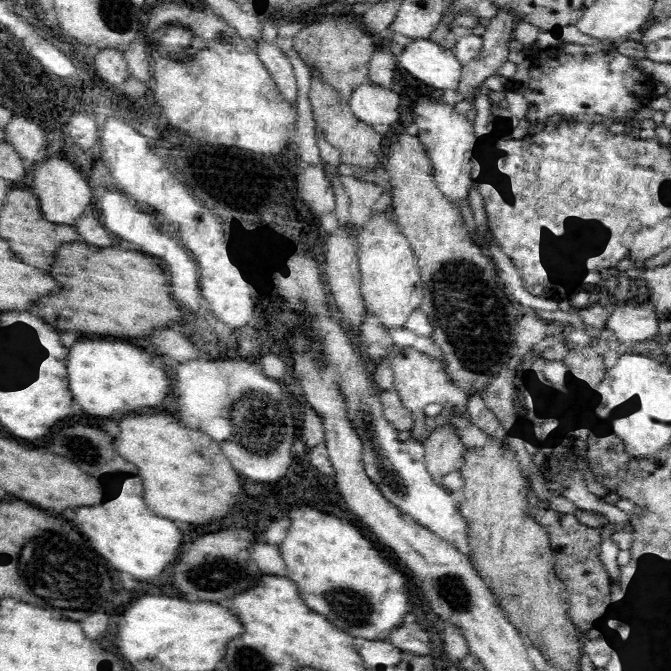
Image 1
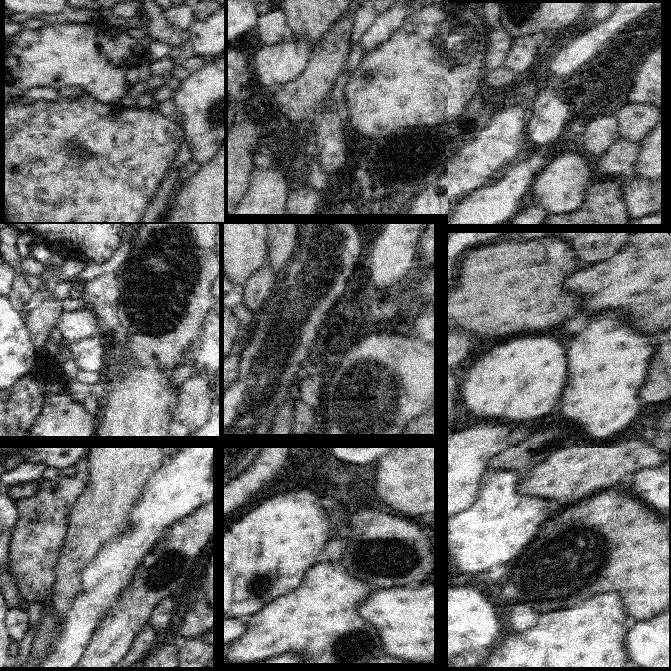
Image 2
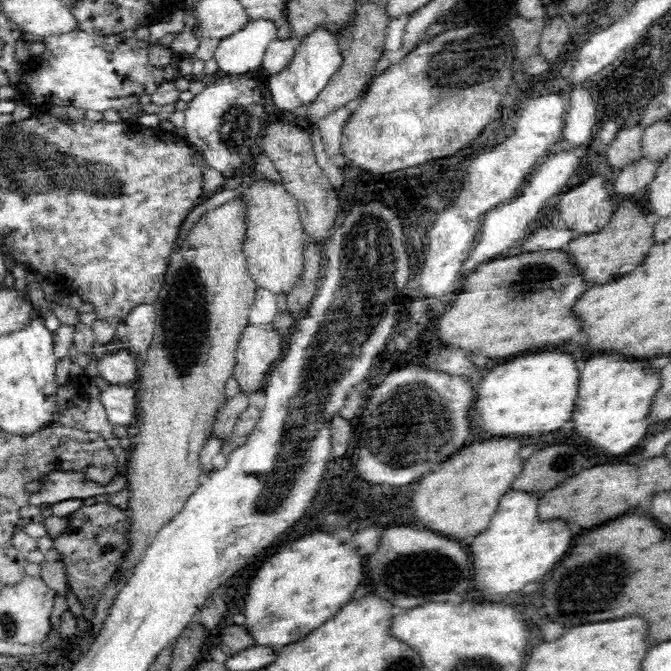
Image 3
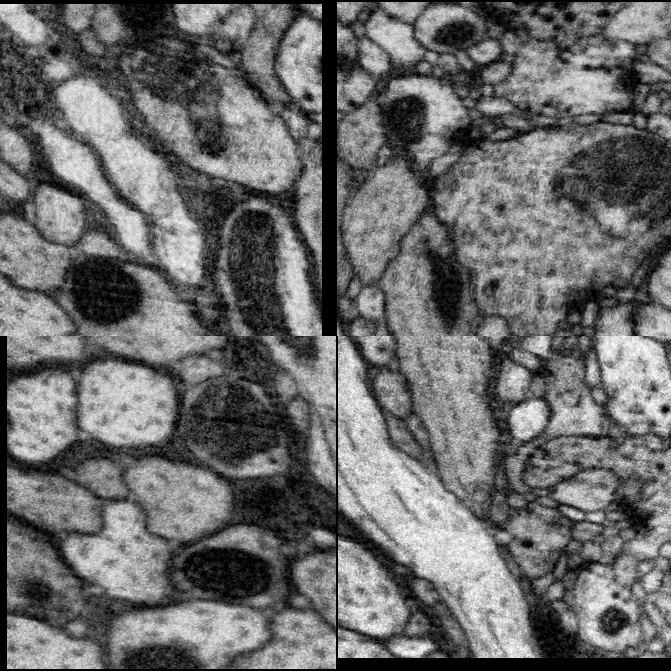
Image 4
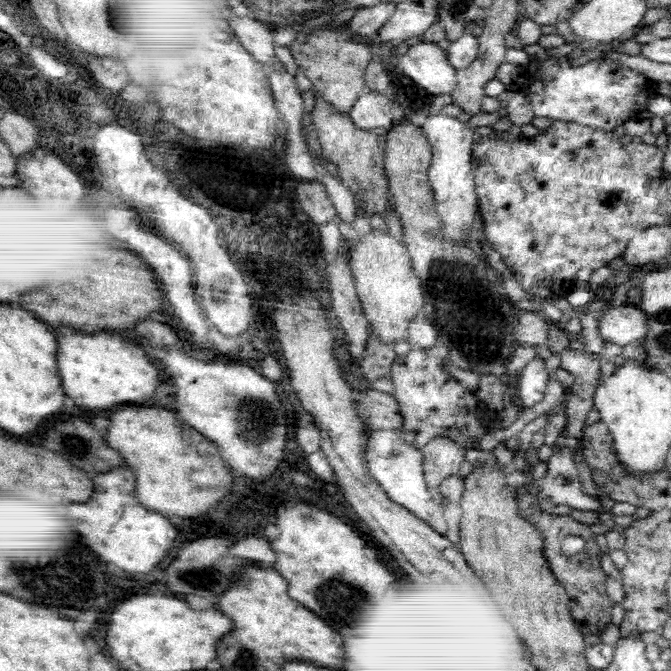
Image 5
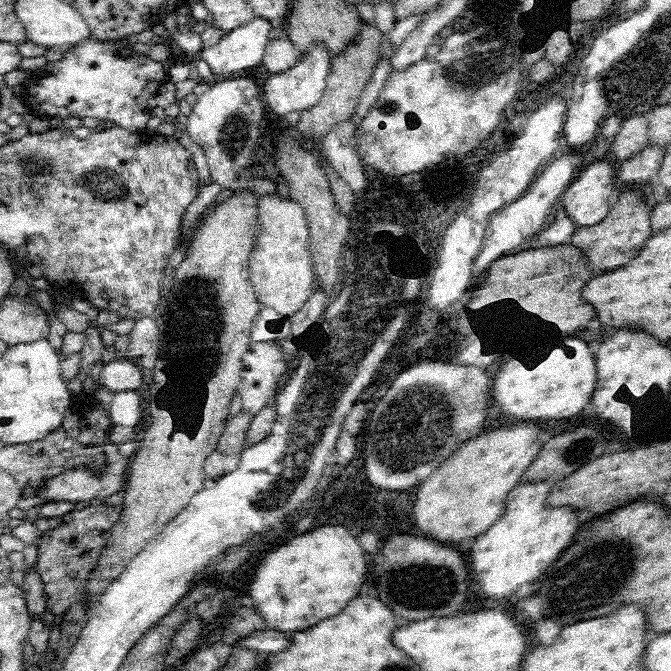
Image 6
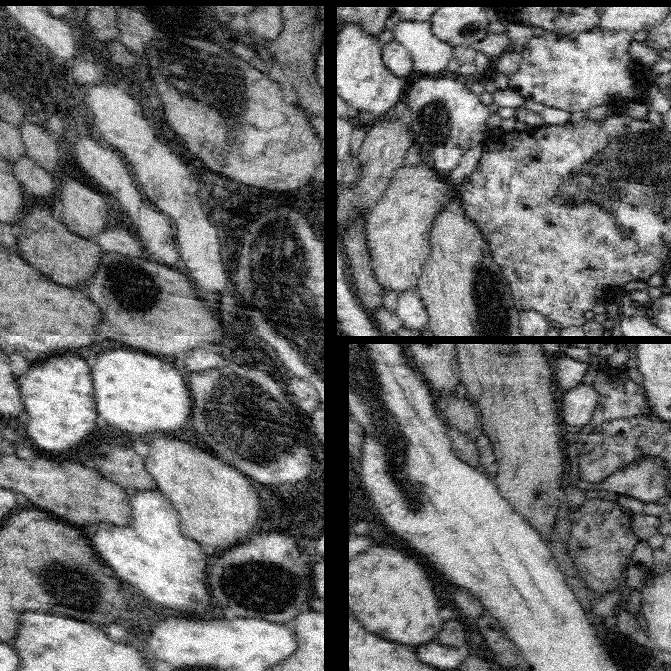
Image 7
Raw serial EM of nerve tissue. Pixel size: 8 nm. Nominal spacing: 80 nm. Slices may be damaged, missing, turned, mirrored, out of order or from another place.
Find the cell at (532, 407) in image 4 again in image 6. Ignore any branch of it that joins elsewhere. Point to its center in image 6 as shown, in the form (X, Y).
(125, 408)

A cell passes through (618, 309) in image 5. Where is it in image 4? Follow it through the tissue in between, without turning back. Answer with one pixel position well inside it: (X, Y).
(657, 332)

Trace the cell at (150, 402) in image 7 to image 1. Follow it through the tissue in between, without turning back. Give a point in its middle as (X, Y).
(108, 378)

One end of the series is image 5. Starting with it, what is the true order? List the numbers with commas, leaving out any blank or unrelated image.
5, 1, 2, 6, 3, 7, 4

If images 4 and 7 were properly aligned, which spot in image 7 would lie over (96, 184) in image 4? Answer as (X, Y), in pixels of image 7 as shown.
(128, 187)

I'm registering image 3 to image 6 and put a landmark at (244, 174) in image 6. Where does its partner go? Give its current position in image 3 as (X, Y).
(245, 170)

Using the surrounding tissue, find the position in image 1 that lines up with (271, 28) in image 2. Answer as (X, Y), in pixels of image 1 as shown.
(385, 64)

